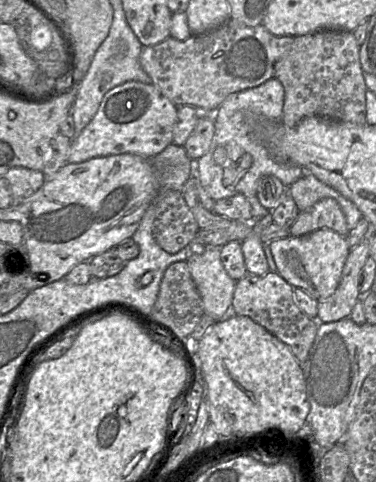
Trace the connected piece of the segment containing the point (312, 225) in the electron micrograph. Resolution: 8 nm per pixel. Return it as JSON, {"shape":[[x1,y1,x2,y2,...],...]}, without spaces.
{"shape":[[324,198,309,210,299,212,295,223,289,229,289,236,300,237,323,228,331,229,343,237,347,237,350,232,345,214,333,198]]}

